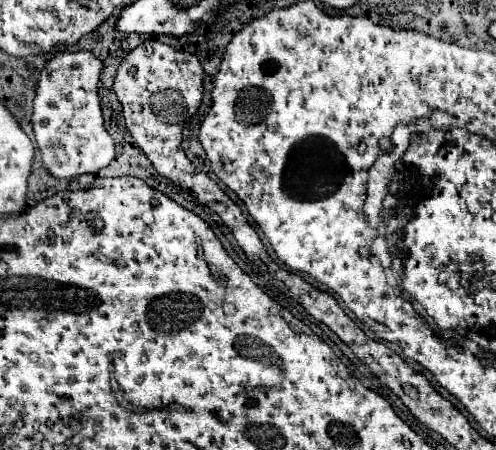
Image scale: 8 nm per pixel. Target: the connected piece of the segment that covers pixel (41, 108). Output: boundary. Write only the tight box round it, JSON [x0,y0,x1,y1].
[32,50,114,178]

